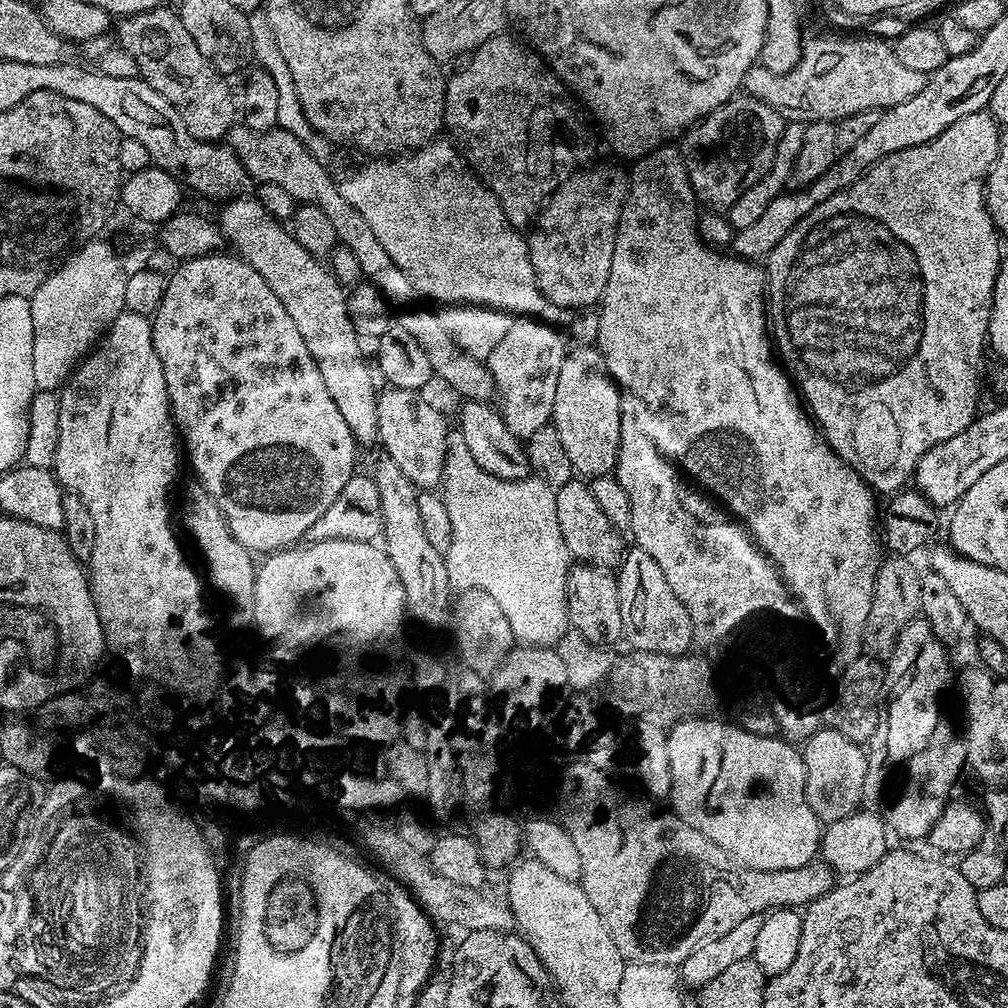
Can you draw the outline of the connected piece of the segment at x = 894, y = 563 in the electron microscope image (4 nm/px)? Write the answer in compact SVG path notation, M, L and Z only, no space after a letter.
M890 556L880 563L875 575L874 594L870 602L870 614L866 614L866 626L862 648L869 656L887 658L892 655L898 642L898 634L911 622L917 619L920 611L921 575L917 574L912 560L907 557Z

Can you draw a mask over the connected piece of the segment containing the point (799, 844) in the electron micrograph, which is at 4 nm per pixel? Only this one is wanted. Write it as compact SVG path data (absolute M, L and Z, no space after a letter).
M712 718L682 720L680 723L675 724L673 728L667 729L666 751L668 753L668 770L672 779L672 787L670 789L671 811L678 816L683 816L686 822L690 822L690 826L694 826L694 830L706 834L706 838L710 838L710 842L714 842L722 850L726 850L732 855L733 860L737 860L738 863L744 864L747 868L753 868L754 870L794 870L798 866L813 863L820 851L822 822L816 817L814 810L810 810L810 802L806 802L804 758L801 749L795 743L789 742L776 734L759 736L742 730L739 724L735 722L723 724L720 720L708 719Z

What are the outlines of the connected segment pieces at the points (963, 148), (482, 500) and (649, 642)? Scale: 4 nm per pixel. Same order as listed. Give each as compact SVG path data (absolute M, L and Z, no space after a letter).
M991 111L966 114L966 118L954 122L954 126L946 126L938 138L882 158L861 180L834 194L834 198L826 198L826 202L806 214L766 258L766 312L779 359L828 445L877 493L901 491L907 485L904 483L913 479L926 450L938 446L938 442L946 442L946 438L954 438L954 434L962 434L978 415L980 363L984 360L984 348L986 352L992 295L1002 259L1001 237L986 199L986 181L1000 149L1001 131Z
M452 438L448 441L448 456L444 460L444 478L442 481L442 499L444 509L448 515L448 521L452 527L452 537L450 546L444 556L444 565L448 575L448 584L457 593L461 592L485 592L494 598L498 604L498 610L502 610L506 622L510 622L513 641L517 645L529 648L550 648L555 646L563 638L565 632L569 631L568 603L566 594L568 593L568 570L570 567L570 557L566 546L562 542L562 532L558 530L558 510L556 509L556 493L553 489L546 487L541 480L527 478L525 480L502 480L488 474L478 466L474 459L470 458L470 453L466 450L466 443L460 438Z
M632 550L618 565L616 585L620 595L623 639L628 640L629 649L638 652L653 652L667 656L683 656L693 647L692 623L678 598L666 586L662 570L645 552Z

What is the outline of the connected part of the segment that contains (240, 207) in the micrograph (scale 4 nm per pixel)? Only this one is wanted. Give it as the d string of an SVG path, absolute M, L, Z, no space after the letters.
M230 199L221 207L224 209L220 212L218 227L223 239L237 248L233 249L241 260L254 266L254 270L266 278L266 286L270 286L270 290L278 294L278 302L286 306L294 326L298 326L298 334L302 334L302 342L306 342L306 350L310 350L310 358L314 358L318 366L318 374L322 374L326 390L330 390L334 406L346 420L357 445L375 445L378 440L378 388L372 385L373 369L370 364L368 369L364 361L364 352L360 349L362 340L351 324L345 289L325 265L324 268L320 265L323 263L317 257L298 246L291 231L273 219L258 199L248 199Z

